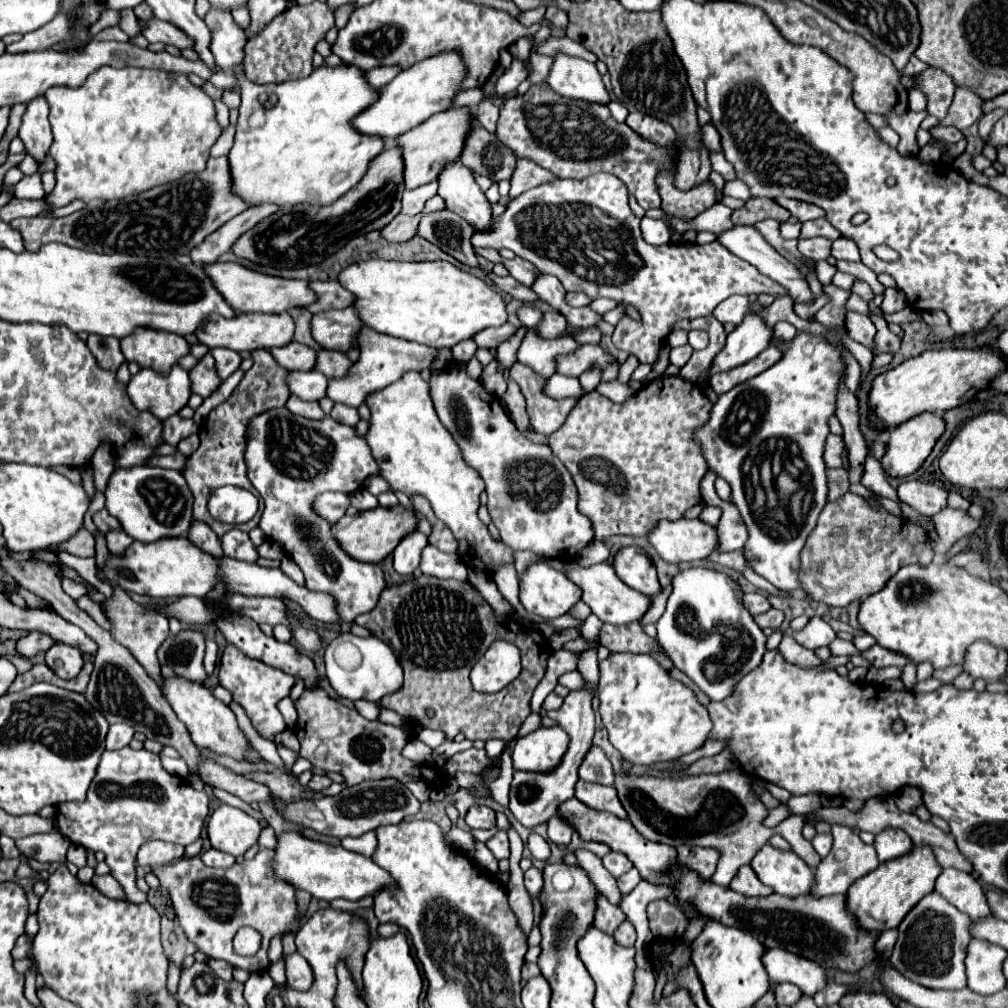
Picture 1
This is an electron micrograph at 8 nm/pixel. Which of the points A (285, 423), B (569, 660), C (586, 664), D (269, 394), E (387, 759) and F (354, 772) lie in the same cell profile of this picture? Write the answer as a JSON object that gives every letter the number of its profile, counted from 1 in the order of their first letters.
{"A":1,"B":2,"C":3,"D":4,"E":5,"F":5}

